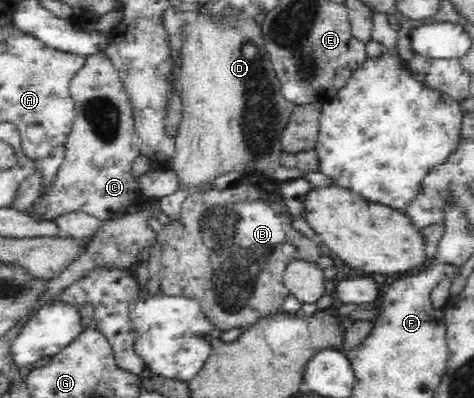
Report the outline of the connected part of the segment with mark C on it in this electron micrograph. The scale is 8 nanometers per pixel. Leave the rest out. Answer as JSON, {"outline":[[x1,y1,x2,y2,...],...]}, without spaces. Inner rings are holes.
{"outline":[[94,52,84,56,85,63,70,80,69,93,74,99,77,115,67,136,64,160,55,176,54,185,37,199,30,209,31,215,42,215,44,220,54,220,58,216,79,211,109,221,126,206,133,206,138,199,137,180,133,176,133,160,139,155,141,138,135,129,130,97,119,79,113,62,104,52]]}

